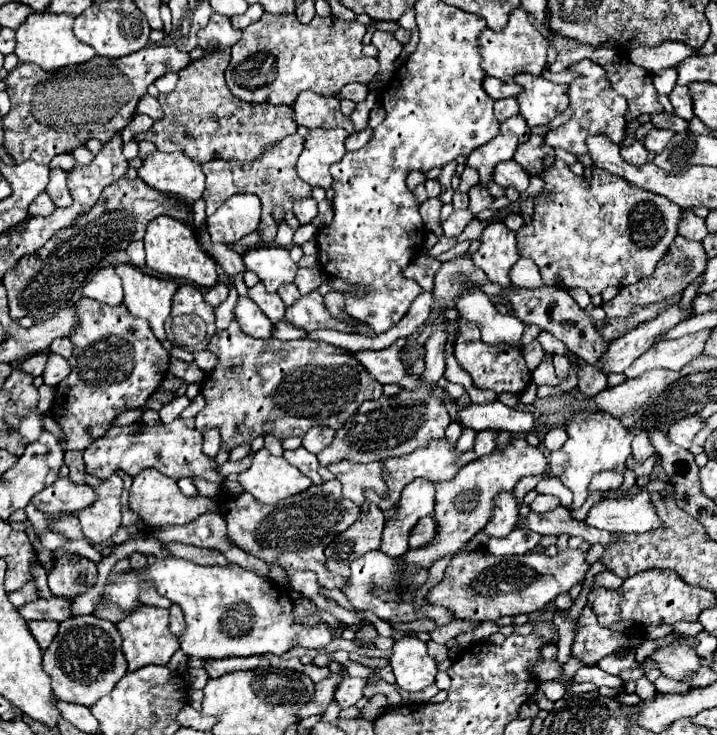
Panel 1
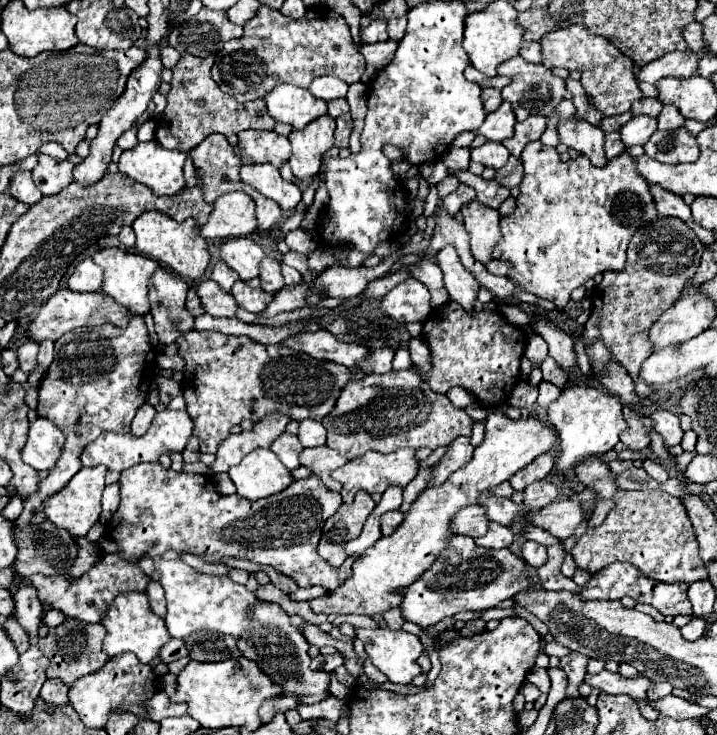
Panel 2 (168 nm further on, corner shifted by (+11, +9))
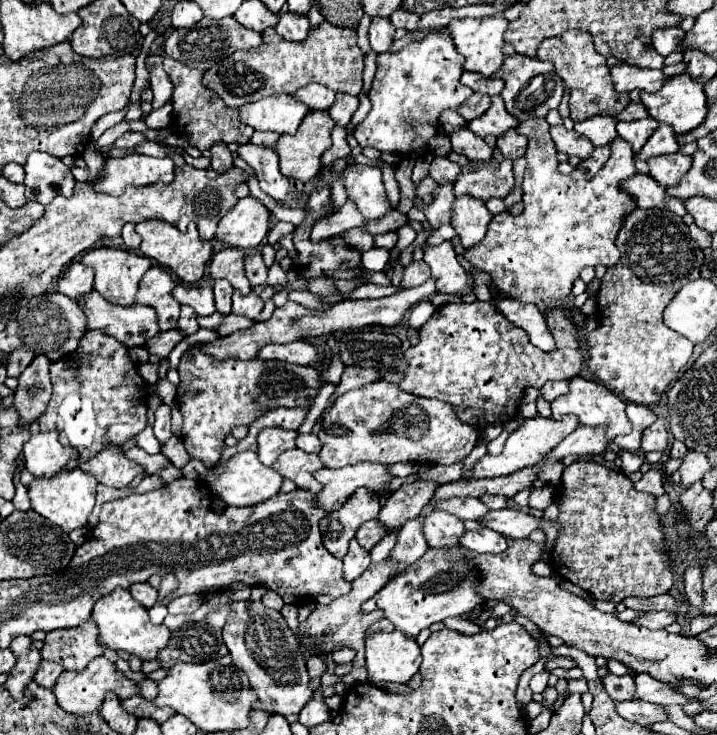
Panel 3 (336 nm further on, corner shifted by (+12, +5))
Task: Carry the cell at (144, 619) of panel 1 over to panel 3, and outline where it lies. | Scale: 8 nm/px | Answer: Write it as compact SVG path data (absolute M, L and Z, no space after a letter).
M116 588L112 594L100 598L92 610L92 620L98 622L102 646L112 650L126 650L140 660L154 660L158 650L164 648L170 640L170 630L164 624L154 626L148 618L148 610L140 606L124 588Z

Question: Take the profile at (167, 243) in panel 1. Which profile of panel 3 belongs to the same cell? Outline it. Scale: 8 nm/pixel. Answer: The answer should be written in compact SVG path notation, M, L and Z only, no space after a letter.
M148 220L148 222L136 224L136 232L138 232L140 238L142 238L140 252L142 252L146 258L152 258L152 260L156 260L158 264L170 268L182 282L186 282L186 284L196 284L196 282L204 276L206 264L208 264L208 260L210 260L210 256L212 256L212 244L206 242L206 240L200 240L196 222L188 224L188 230L186 230L186 232L180 232L178 228L174 228L174 226L168 224L168 222Z

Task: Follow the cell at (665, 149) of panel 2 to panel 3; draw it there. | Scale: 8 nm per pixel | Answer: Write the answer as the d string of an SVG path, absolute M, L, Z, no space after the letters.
M682 152L676 154L664 154L658 158L650 158L648 160L650 166L650 176L662 186L674 186L676 182L680 182L680 178L690 170L692 166L692 156L686 156Z

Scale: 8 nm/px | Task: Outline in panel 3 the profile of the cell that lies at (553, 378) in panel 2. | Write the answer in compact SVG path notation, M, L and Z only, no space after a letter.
M562 380L562 382L546 382L546 384L540 388L542 398L548 400L548 402L552 402L554 398L558 398L558 396L562 396L562 394L566 394L566 392L568 392L568 382L566 382L566 380Z

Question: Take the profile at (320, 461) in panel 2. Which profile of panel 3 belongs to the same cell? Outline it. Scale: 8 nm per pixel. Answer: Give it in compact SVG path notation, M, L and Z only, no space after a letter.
M298 448L286 450L272 464L272 468L278 470L278 474L282 478L292 480L296 484L296 488L300 488L300 490L308 490L312 494L320 490L320 484L312 478L312 472L324 468L324 464L320 462L318 454L306 454L306 452L298 450Z

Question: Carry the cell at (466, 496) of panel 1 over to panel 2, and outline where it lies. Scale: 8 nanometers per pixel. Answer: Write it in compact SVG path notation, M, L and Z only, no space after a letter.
M491 410L485 420L485 438L475 448L473 460L453 472L443 484L427 486L417 500L411 504L411 510L405 514L403 524L391 534L383 536L375 546L363 552L359 560L353 564L353 574L333 592L327 592L321 598L311 600L311 608L315 612L339 612L339 614L367 614L385 612L401 604L401 588L413 584L449 546L451 542L451 520L457 510L465 506L479 504L481 494L489 494L491 488L509 480L517 470L529 466L537 456L549 452L557 440L553 428L547 428L535 418L527 420L511 420L499 410Z

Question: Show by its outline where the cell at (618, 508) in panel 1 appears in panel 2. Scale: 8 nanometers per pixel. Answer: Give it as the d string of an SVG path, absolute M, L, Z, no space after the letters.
M555 500L539 512L527 514L527 522L533 522L535 526L541 526L557 536L559 540L565 540L583 520L589 520L591 516L593 510L585 510L575 500Z

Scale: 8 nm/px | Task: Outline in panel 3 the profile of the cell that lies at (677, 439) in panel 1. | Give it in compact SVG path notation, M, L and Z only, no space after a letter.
M658 418L652 426L648 426L642 434L642 450L644 452L654 452L660 450L664 452L668 448L668 426L664 418Z

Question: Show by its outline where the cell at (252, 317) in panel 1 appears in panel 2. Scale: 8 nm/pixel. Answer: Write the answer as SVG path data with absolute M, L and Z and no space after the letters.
M205 280L197 284L197 294L201 298L201 304L205 306L205 310L211 316L219 316L219 318L235 318L237 316L237 300L233 298L231 292L221 290L221 286L217 286L217 282L213 280Z

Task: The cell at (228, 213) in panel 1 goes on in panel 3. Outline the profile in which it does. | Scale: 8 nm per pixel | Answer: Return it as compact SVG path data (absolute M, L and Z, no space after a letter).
M240 198L220 220L216 238L232 248L256 248L270 230L270 210L256 198Z

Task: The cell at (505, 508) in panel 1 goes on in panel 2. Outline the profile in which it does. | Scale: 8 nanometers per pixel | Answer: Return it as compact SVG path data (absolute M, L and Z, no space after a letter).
M467 506L453 518L453 534L465 534L471 538L485 536L489 530L489 518L485 518L485 506Z

